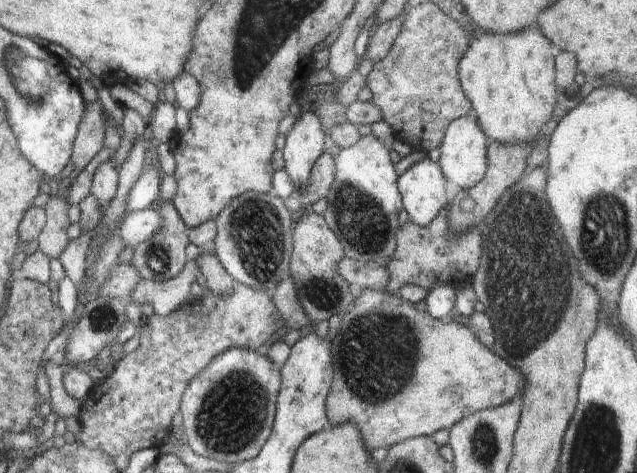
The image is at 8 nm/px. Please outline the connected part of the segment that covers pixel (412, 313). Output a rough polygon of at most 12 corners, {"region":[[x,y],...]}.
{"region":[[363,289],[329,425],[371,452],[520,396],[465,321]]}

